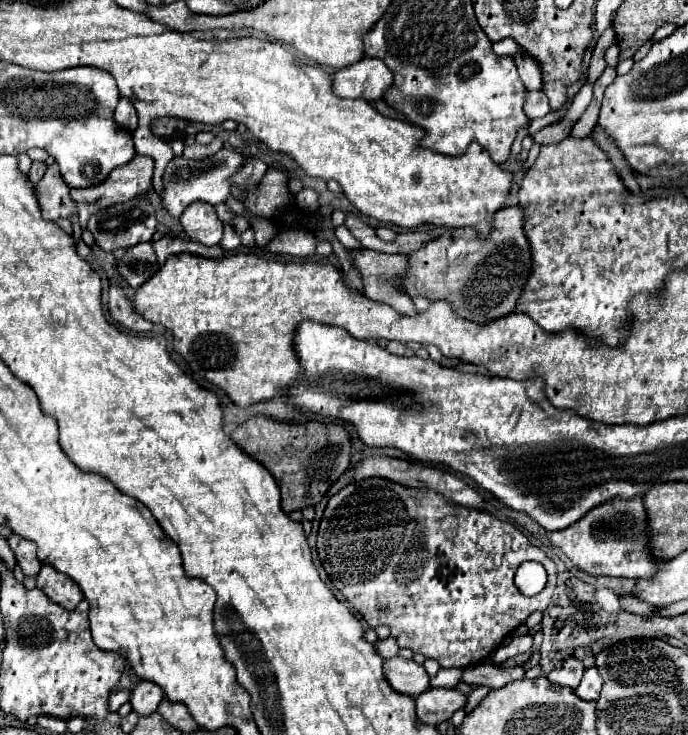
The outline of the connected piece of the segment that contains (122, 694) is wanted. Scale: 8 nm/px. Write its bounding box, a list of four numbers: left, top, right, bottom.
[109,690,131,712]

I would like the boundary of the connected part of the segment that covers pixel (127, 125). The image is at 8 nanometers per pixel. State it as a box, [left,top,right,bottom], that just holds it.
[115,97,137,131]

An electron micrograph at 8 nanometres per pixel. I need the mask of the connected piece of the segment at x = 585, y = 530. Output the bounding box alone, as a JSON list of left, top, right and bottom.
[547,497,661,579]

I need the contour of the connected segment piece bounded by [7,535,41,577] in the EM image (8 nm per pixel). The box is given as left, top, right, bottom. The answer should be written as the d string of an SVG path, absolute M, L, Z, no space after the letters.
M11 535L7 539L7 543L13 549L17 565L21 567L23 575L37 577L37 573L41 569L41 563L37 563L37 547L33 547L33 543L29 543L27 539L21 539L19 535Z

